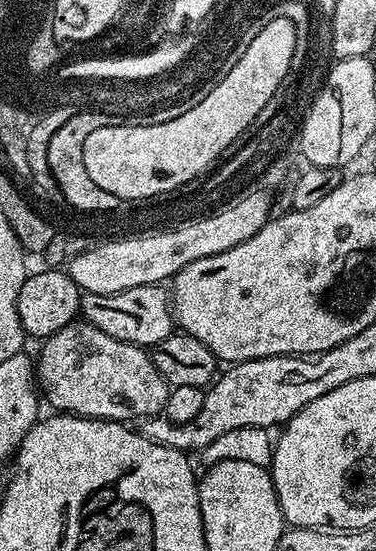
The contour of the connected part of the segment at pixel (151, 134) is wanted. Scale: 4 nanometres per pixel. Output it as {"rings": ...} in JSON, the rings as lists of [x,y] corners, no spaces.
{"rings":[[[272,19],[271,23],[268,23],[267,27],[248,44],[247,51],[243,52],[235,67],[232,67],[231,71],[208,92],[207,97],[178,118],[154,125],[126,123],[92,131],[91,135],[87,135],[87,141],[83,146],[84,166],[87,167],[91,179],[95,179],[95,183],[99,183],[103,191],[111,191],[111,195],[125,200],[172,194],[182,188],[180,185],[195,180],[201,172],[204,174],[226,150],[233,146],[235,139],[243,135],[243,131],[246,131],[245,121],[249,121],[249,117],[253,117],[253,113],[257,113],[257,109],[265,105],[265,97],[269,97],[269,93],[273,93],[273,85],[281,81],[281,77],[285,74],[285,65],[290,65],[289,53],[295,51],[298,32],[299,28],[289,19]]]}

